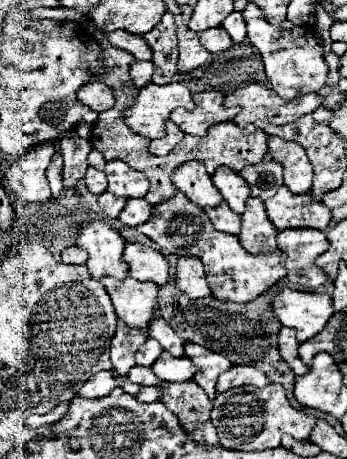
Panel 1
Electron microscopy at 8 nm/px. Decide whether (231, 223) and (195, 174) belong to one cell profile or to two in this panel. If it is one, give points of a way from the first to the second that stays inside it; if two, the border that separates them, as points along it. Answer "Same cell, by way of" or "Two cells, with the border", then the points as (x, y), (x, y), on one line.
Two cells, with the border (205, 209), (216, 208), (224, 199)

